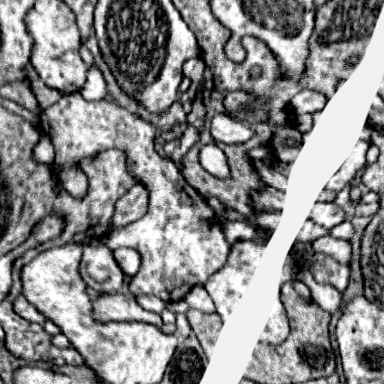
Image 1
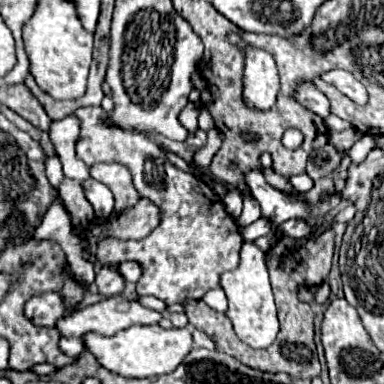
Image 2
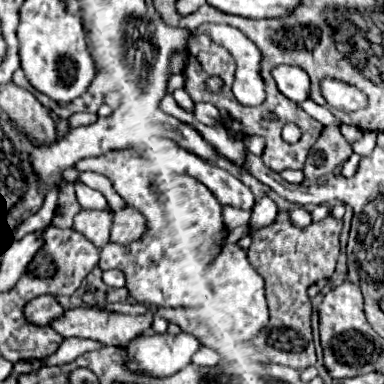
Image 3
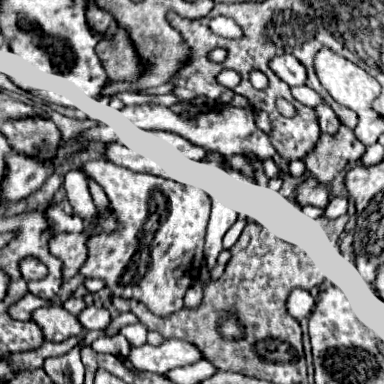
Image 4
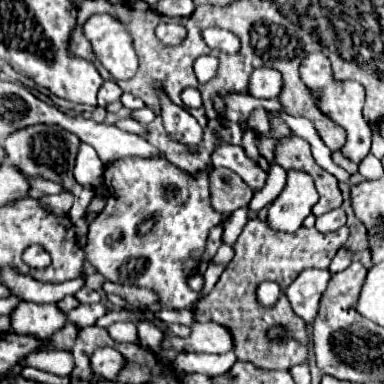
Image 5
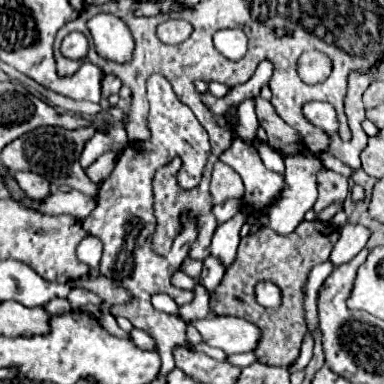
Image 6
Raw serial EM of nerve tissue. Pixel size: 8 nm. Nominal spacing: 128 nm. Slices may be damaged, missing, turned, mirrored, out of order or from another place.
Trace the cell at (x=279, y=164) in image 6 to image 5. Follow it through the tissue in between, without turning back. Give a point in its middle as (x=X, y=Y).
(x=277, y=177)

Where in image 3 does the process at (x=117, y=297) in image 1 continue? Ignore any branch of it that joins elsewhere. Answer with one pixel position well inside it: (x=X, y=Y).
(x=92, y=323)

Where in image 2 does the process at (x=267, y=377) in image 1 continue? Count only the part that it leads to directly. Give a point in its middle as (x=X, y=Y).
(x=295, y=352)

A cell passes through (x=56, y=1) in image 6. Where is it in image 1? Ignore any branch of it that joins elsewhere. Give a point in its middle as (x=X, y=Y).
(x=57, y=59)

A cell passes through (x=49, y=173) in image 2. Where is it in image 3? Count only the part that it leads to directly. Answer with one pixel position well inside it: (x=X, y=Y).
(x=17, y=258)

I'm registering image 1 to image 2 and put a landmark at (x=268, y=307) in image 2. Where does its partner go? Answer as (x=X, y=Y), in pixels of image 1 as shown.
(x=280, y=309)

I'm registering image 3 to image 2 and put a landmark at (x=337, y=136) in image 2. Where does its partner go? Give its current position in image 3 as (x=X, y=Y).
(x=333, y=131)

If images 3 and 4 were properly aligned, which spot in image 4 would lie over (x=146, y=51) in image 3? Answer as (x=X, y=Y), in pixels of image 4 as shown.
(x=158, y=53)

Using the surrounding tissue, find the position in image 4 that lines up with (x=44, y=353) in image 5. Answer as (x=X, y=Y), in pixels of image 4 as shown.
(x=47, y=357)

